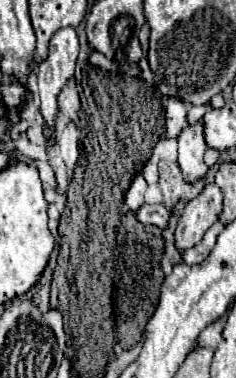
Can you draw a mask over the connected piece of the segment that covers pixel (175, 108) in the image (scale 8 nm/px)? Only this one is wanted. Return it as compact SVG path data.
M170 100L166 110L166 138L178 138L186 126L186 104L182 104L182 100Z

